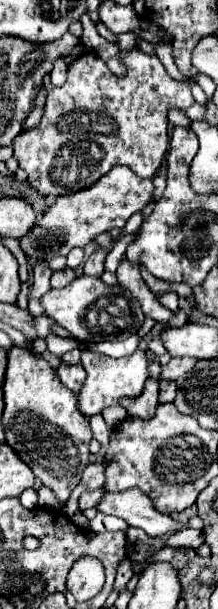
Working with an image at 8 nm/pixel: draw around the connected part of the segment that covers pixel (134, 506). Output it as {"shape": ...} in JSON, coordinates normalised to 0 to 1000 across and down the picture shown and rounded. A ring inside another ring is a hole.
{"shape":[[[583,803],[564,810],[491,806],[445,839],[528,846],[583,856],[583,862],[656,869],[683,882],[748,882],[757,875],[812,875],[858,865],[821,856],[794,856],[775,846],[729,842],[693,819],[665,810],[638,810],[638,803]]]}

